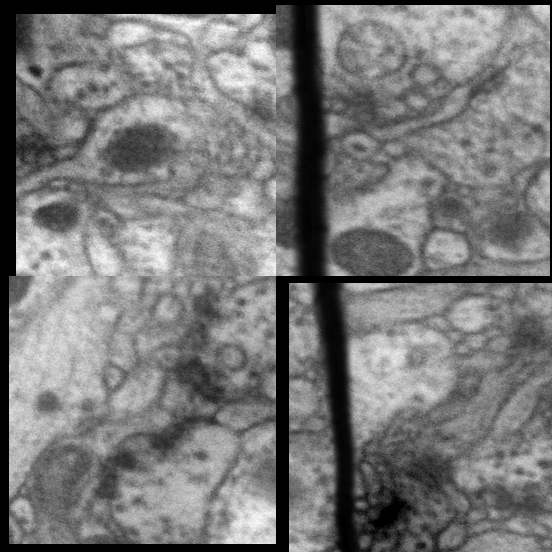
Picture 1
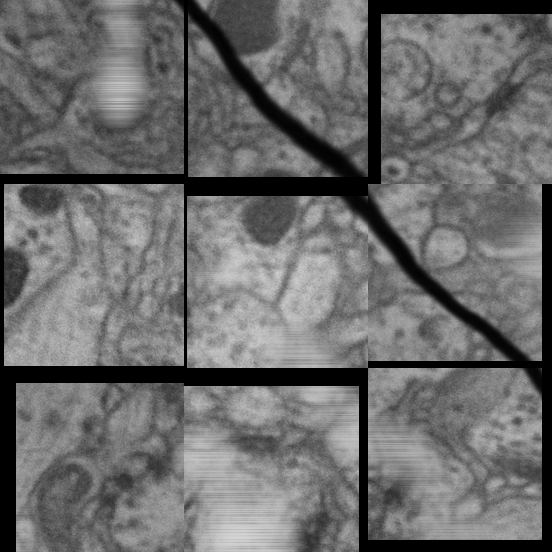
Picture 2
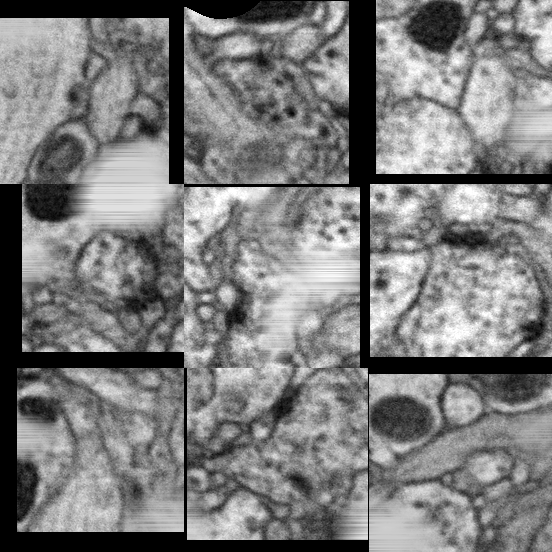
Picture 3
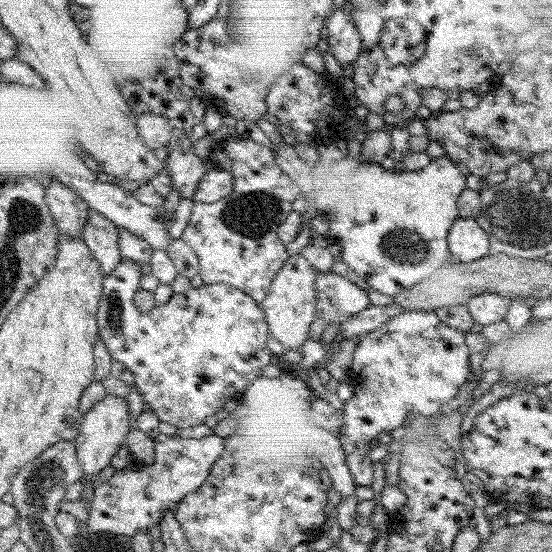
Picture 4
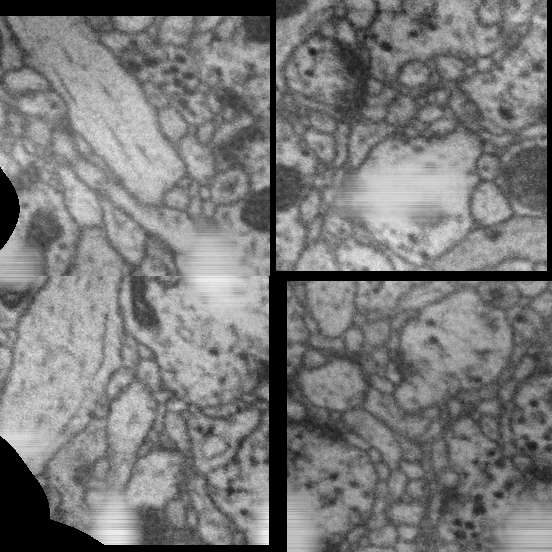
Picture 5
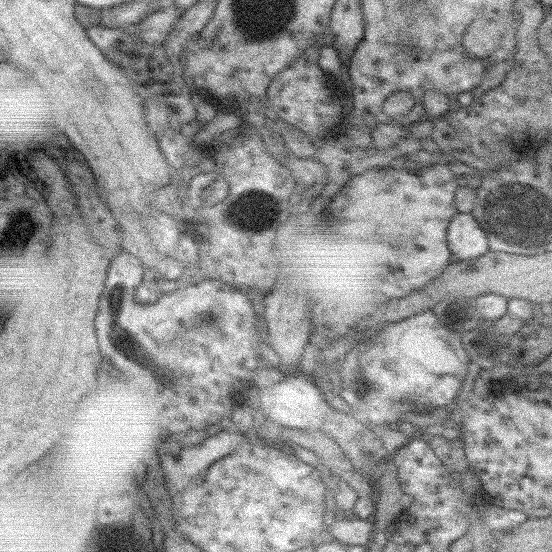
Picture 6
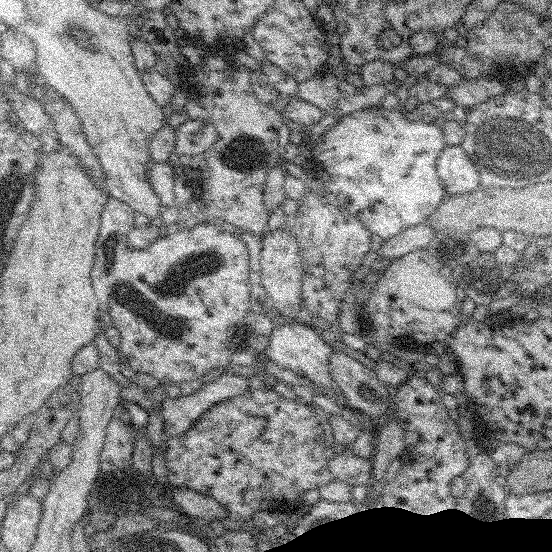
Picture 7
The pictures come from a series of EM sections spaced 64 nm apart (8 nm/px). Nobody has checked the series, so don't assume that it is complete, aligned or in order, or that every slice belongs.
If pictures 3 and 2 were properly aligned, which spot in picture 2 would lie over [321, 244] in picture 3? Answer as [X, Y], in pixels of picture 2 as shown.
[493, 432]

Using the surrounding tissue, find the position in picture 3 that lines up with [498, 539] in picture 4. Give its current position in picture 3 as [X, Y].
[340, 323]

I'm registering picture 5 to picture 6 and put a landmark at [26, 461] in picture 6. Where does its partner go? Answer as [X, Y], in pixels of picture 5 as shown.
[57, 444]

